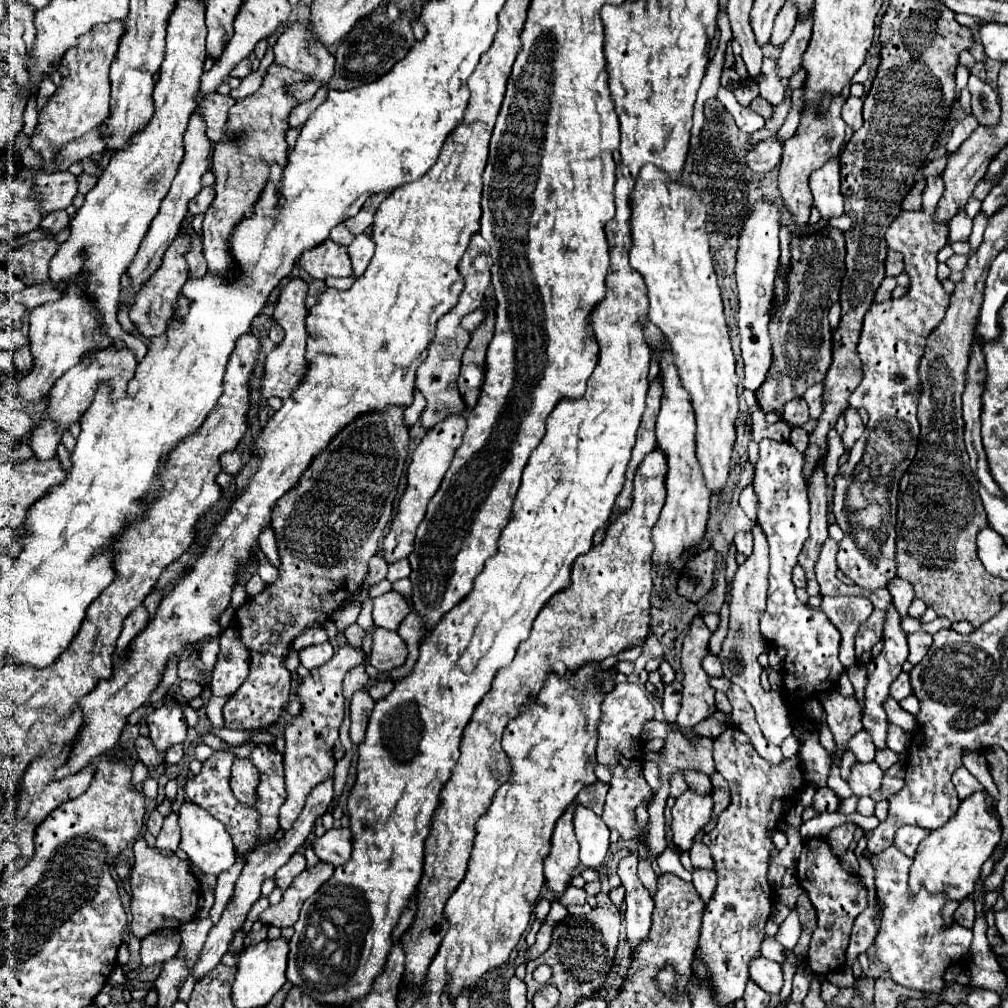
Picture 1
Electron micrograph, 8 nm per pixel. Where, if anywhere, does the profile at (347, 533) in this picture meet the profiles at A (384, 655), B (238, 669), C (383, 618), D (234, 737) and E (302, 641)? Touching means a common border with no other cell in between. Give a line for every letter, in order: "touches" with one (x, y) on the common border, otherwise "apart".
A: apart
B: touches (248, 652)
C: apart
D: touches (238, 729)
E: touches (304, 630)

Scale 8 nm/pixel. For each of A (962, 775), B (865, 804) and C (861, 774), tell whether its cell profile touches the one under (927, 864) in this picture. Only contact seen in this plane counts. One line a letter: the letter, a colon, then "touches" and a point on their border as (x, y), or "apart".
A: touches (972, 795)
B: apart
C: apart

